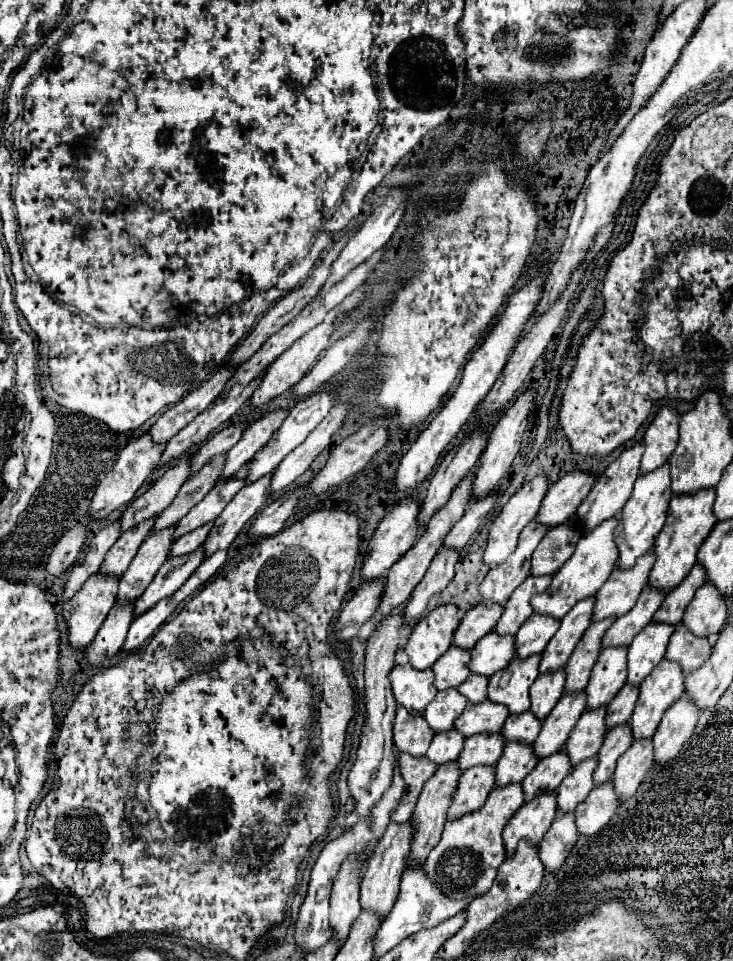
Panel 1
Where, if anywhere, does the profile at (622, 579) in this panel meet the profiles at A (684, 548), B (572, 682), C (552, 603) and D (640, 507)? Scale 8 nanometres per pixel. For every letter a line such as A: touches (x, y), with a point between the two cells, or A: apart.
A: touches (651, 567)
B: touches (603, 619)
C: touches (605, 581)
D: touches (634, 562)

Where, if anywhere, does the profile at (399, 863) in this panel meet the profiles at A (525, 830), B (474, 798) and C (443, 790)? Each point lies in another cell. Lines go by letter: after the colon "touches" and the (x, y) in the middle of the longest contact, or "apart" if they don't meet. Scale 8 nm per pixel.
A: apart
B: apart
C: touches (412, 840)

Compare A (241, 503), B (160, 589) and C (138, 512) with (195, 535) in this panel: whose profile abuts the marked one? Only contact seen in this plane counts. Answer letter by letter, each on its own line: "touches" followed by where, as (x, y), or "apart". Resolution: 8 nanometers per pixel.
A: touches (209, 533)
B: touches (185, 554)
C: apart

